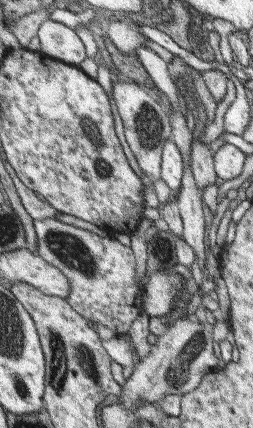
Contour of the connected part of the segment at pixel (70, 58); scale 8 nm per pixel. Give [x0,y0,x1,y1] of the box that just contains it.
[38,20,87,66]

